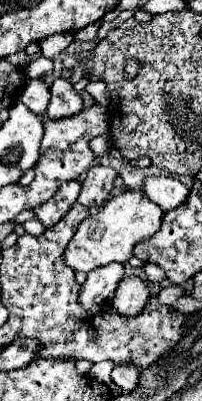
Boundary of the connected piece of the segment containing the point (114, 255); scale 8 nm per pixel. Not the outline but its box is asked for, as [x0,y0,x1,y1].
[65,190,163,272]

